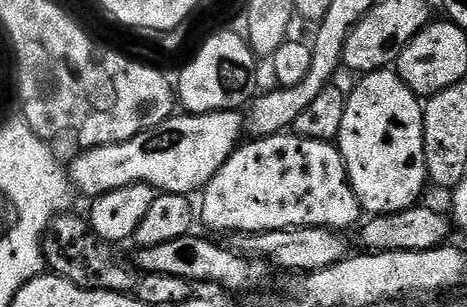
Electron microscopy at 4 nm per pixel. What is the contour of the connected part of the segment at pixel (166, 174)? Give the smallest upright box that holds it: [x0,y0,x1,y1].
[68,110,243,197]

